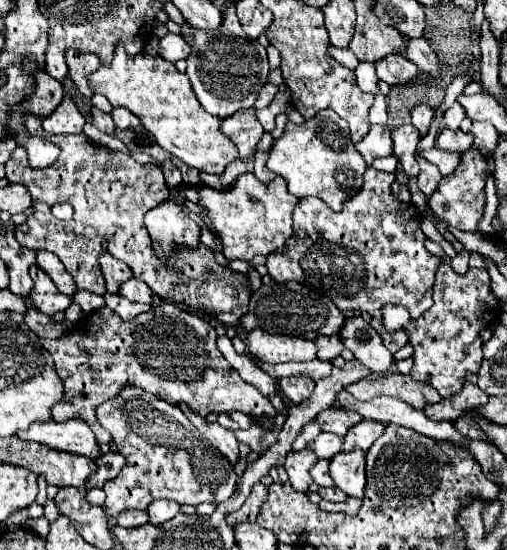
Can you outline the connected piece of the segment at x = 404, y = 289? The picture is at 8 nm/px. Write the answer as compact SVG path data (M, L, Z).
M368 168L364 174L362 190L350 198L342 212L334 212L320 198L302 198L294 208L294 236L286 242L280 252L268 256L266 268L276 282L296 280L318 294L328 296L338 310L358 310L368 312L374 324L380 324L380 304L392 302L406 306L412 318L418 318L432 306L432 280L436 278L436 268L442 258L426 250L428 236L422 232L422 214L414 204L406 204L396 198L392 184L396 182L396 172L380 172Z

